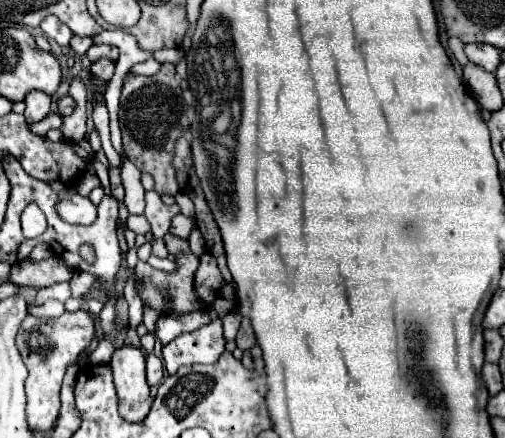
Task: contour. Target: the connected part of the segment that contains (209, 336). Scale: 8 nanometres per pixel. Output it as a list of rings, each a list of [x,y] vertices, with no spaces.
[[[219,319],[209,325],[175,337],[171,343],[163,347],[163,363],[169,375],[175,375],[181,365],[191,363],[215,363],[219,355],[225,351],[223,325]]]

